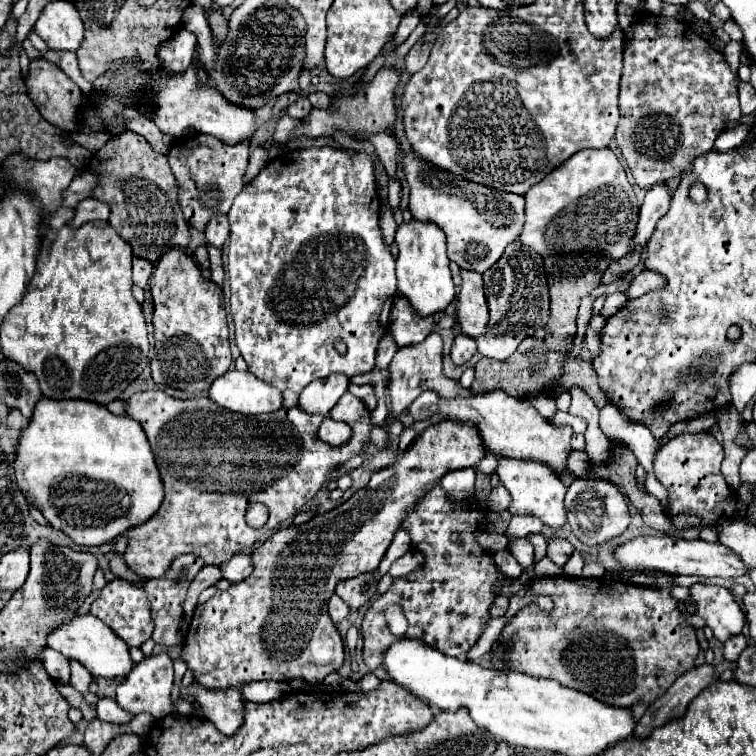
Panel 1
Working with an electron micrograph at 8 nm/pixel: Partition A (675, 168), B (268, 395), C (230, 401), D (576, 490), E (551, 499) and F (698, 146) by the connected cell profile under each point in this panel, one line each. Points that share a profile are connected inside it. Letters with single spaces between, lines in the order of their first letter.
A F
B C
D
E

